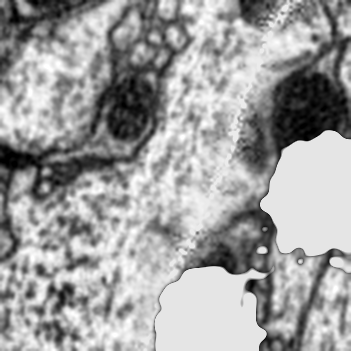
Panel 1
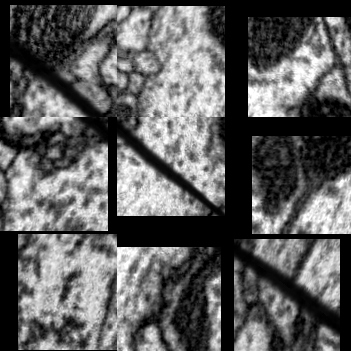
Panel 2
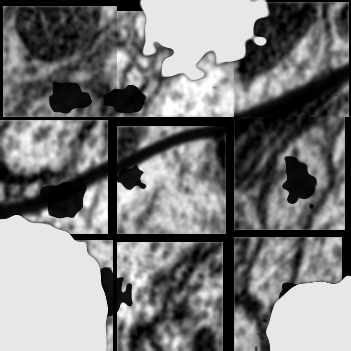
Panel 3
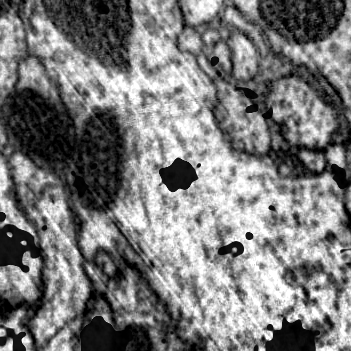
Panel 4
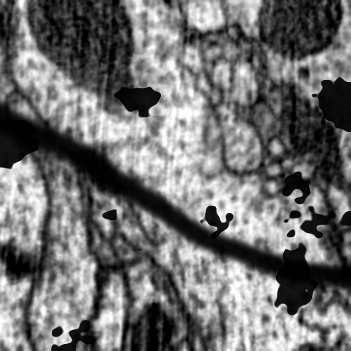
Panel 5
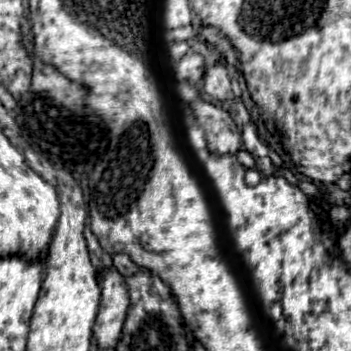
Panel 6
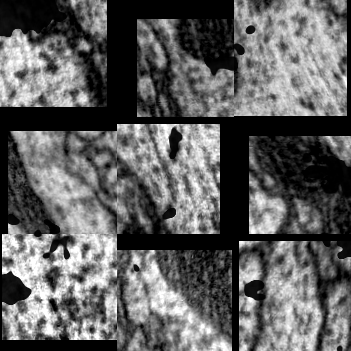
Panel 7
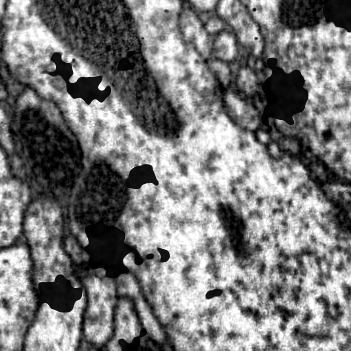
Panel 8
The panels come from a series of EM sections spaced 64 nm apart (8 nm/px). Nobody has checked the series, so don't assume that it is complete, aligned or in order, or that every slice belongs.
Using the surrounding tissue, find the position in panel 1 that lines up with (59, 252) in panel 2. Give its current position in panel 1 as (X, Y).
(41, 255)

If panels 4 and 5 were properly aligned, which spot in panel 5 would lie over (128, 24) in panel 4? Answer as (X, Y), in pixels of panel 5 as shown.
(125, 43)

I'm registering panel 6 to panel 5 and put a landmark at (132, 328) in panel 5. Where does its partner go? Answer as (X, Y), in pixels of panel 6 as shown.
(128, 330)

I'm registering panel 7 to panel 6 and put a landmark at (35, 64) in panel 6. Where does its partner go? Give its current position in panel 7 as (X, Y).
(131, 320)

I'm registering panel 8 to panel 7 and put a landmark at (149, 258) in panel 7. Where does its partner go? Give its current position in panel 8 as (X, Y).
(31, 14)

